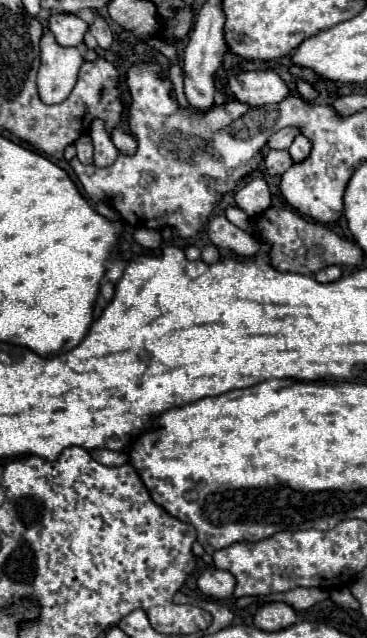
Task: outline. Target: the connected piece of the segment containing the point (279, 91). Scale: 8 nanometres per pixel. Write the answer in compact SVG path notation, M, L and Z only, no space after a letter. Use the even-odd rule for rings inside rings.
M252 70L230 76L228 90L234 96L234 100L248 106L276 104L284 96L288 96L288 86L272 70Z

